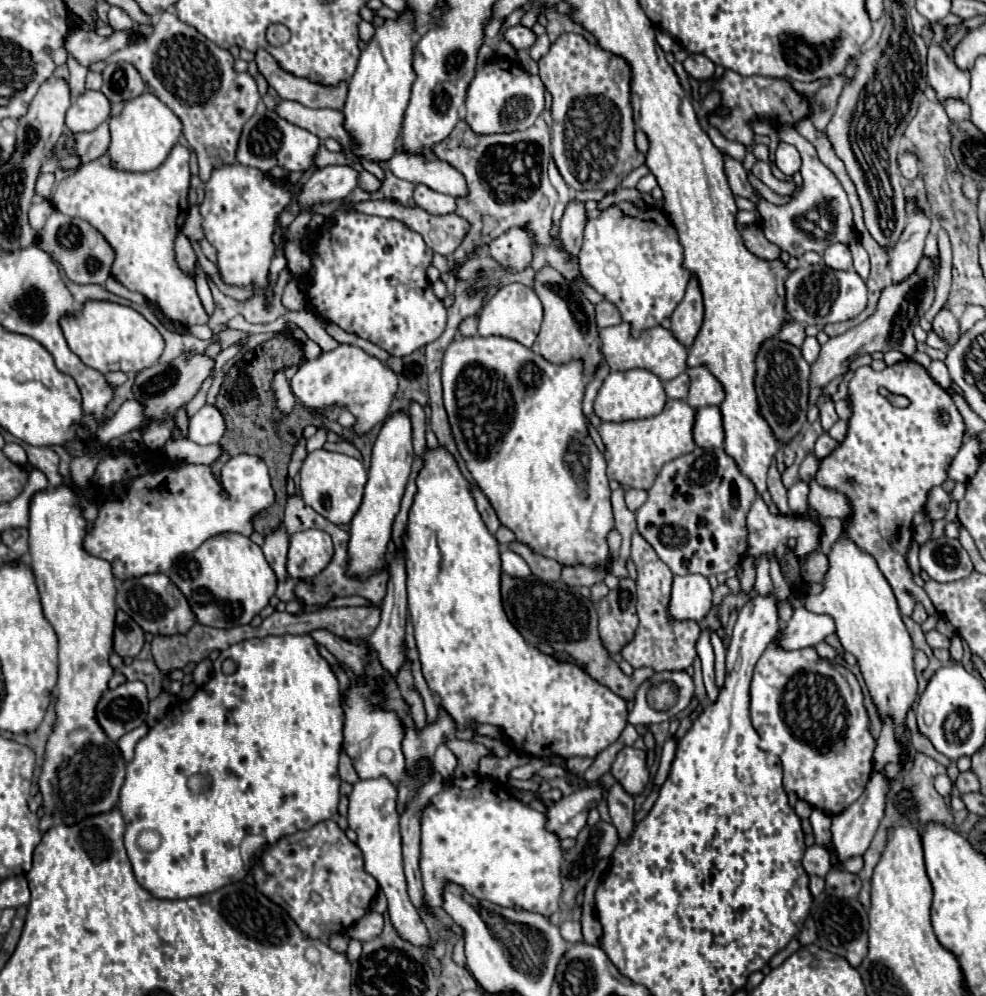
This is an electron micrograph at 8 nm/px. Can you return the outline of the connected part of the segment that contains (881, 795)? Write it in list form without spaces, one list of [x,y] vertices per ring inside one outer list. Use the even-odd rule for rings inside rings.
[[[874,771],[862,797],[858,801],[854,801],[846,813],[840,813],[840,815],[834,815],[832,817],[832,843],[840,855],[840,863],[844,863],[848,857],[854,857],[854,855],[864,855],[864,851],[868,849],[878,825],[880,825],[880,819],[884,817],[884,809],[886,809],[886,795],[890,791],[890,785],[892,781],[884,777],[882,771]]]

